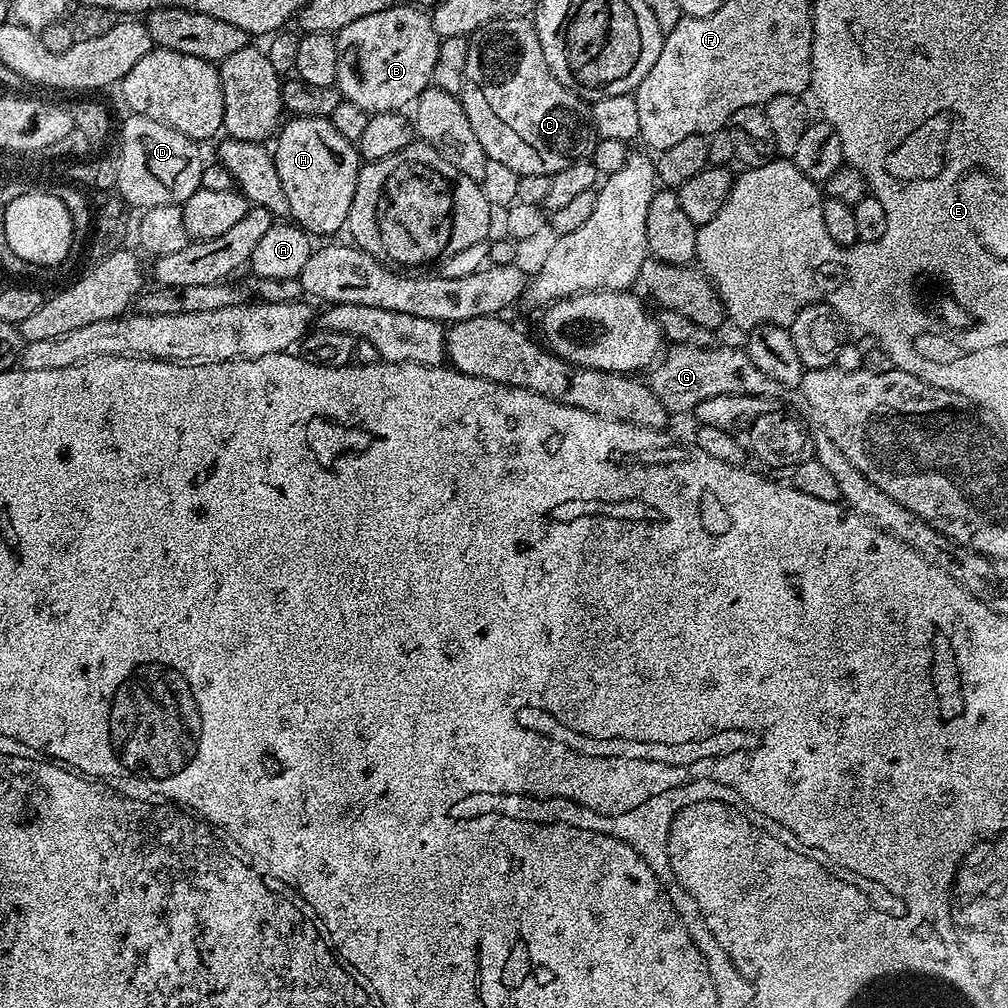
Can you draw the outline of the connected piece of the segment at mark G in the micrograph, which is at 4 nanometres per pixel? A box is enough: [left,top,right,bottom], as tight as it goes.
[646,344,808,414]

